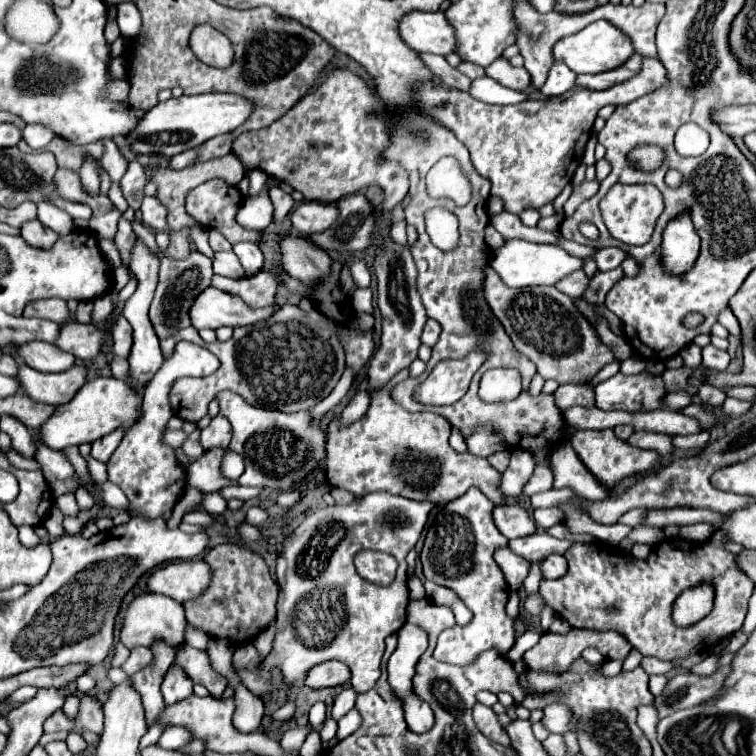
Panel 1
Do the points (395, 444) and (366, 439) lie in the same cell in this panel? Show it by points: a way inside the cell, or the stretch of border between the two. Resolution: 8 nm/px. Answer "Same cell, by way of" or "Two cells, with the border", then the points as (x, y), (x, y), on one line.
Same cell, by way of (366, 441)

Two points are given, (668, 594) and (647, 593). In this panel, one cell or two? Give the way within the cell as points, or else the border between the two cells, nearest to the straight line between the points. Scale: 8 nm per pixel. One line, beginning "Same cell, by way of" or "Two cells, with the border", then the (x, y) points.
Same cell, by way of (657, 591)

